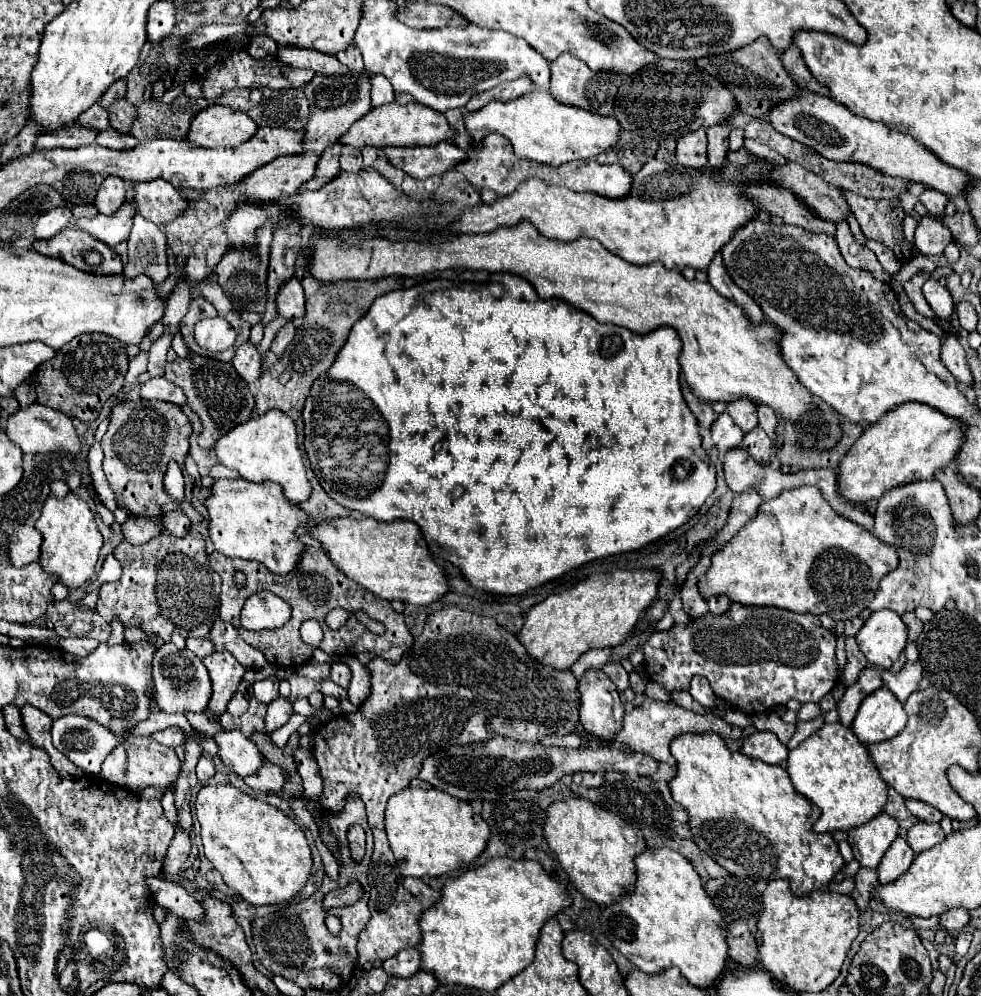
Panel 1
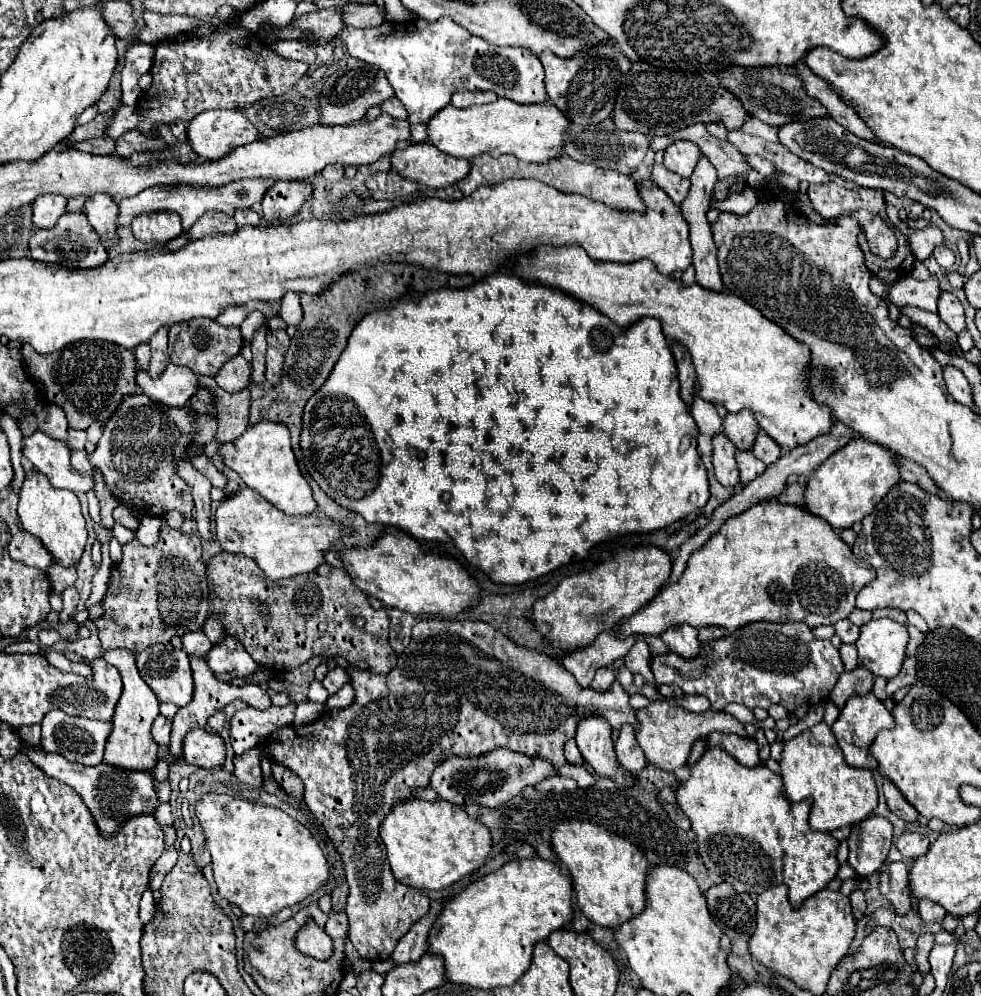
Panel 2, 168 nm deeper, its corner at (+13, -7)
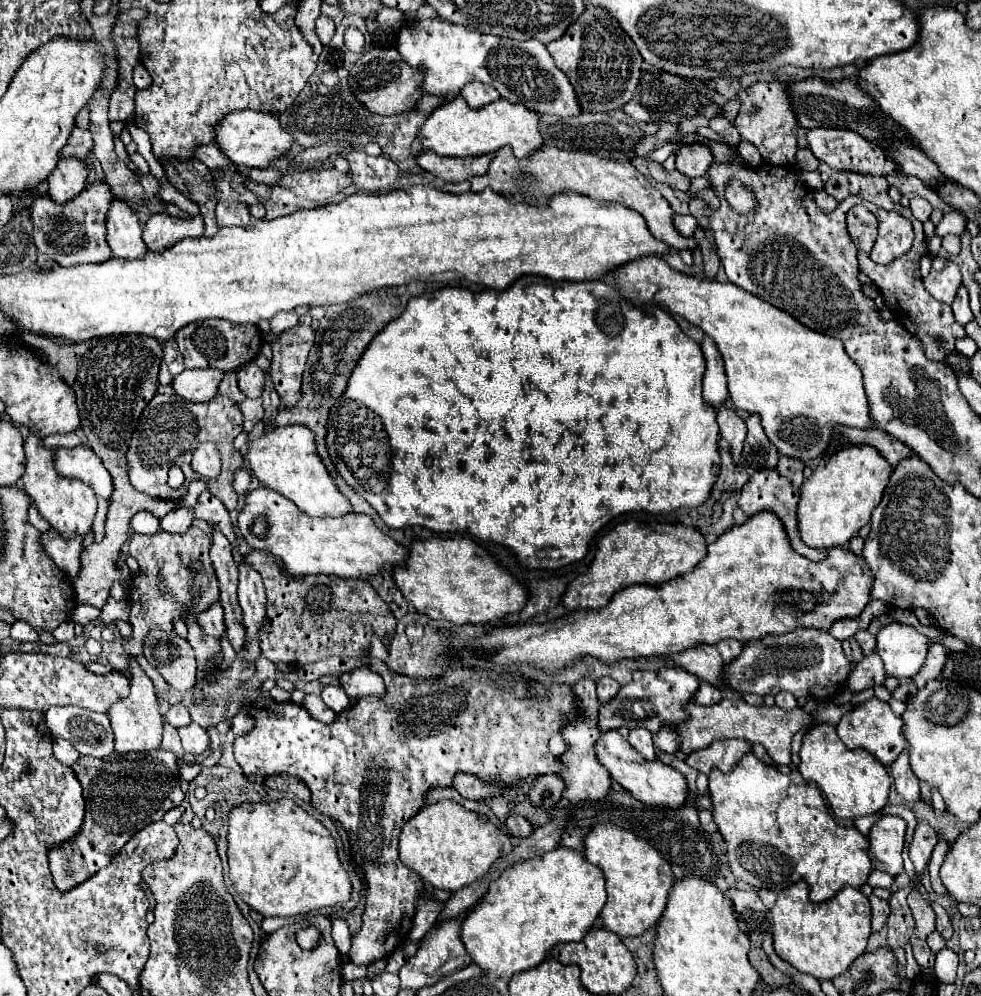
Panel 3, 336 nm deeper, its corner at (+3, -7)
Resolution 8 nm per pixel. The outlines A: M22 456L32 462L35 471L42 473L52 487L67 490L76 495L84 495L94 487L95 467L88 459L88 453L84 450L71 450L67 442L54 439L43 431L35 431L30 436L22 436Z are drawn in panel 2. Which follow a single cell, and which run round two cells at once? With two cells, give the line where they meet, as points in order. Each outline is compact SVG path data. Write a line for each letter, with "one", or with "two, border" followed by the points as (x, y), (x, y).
A: two, border (71, 450), (71, 466), (93, 479)

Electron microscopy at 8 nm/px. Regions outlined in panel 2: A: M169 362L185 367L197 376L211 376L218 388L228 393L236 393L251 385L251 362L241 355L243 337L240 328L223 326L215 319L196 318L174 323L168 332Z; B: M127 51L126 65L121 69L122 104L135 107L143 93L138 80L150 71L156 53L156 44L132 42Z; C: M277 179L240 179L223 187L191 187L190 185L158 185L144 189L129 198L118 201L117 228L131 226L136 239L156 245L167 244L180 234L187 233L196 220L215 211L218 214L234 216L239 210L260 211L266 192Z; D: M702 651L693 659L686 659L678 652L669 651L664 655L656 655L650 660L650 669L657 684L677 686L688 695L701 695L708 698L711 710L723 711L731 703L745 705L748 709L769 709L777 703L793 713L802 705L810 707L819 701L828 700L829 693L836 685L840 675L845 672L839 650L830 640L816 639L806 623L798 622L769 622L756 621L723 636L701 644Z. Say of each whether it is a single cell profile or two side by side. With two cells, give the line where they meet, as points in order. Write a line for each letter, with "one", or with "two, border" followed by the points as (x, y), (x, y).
A: two, border (240, 354), (234, 354), (228, 358), (219, 367), (214, 377)
B: one
C: two, border (131, 225), (130, 223), (142, 213), (152, 210), (172, 210), (178, 216), (183, 231)
D: one

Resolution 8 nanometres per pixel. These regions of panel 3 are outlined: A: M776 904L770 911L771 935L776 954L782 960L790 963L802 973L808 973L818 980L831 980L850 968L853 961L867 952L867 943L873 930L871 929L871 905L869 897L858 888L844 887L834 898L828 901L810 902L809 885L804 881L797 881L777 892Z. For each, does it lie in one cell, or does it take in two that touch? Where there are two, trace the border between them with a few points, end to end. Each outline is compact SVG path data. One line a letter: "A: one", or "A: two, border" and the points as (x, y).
A: one

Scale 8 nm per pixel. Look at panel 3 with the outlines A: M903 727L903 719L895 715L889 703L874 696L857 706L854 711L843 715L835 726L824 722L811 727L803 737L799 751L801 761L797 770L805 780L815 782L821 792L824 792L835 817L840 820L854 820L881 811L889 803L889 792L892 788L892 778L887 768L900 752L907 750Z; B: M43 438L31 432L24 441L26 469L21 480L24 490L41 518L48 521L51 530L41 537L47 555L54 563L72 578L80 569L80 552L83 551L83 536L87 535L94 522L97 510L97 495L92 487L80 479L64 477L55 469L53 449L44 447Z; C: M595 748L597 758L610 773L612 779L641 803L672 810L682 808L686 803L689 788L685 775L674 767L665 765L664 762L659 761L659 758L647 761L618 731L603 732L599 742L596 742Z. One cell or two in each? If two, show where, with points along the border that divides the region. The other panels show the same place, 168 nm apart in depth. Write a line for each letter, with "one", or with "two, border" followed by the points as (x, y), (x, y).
A: two, border (835, 726), (837, 736), (849, 748), (864, 748), (887, 767)
B: two, border (52, 529), (55, 529), (64, 536), (69, 537), (78, 534), (82, 536)
C: one

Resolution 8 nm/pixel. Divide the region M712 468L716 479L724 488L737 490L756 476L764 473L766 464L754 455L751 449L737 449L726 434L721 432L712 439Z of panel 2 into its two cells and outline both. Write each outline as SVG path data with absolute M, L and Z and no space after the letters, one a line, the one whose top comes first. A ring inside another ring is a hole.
M721 432L712 439L712 468L716 479L724 488L741 488L740 470L735 459L737 448Z
M737 449L735 459L740 470L741 486L748 486L756 476L764 473L766 469L766 464L760 461L751 449Z

